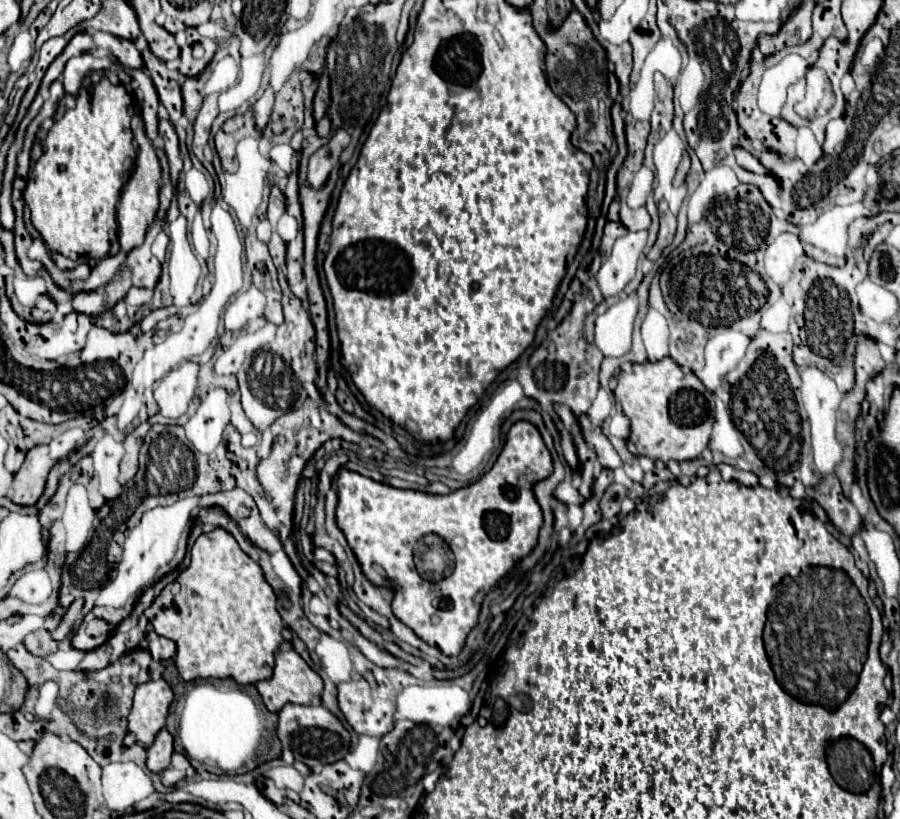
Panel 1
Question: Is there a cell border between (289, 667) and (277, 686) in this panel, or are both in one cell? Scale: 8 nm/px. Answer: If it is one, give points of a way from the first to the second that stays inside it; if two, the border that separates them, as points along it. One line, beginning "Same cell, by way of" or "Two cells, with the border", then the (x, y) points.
Same cell, by way of (280, 673)

